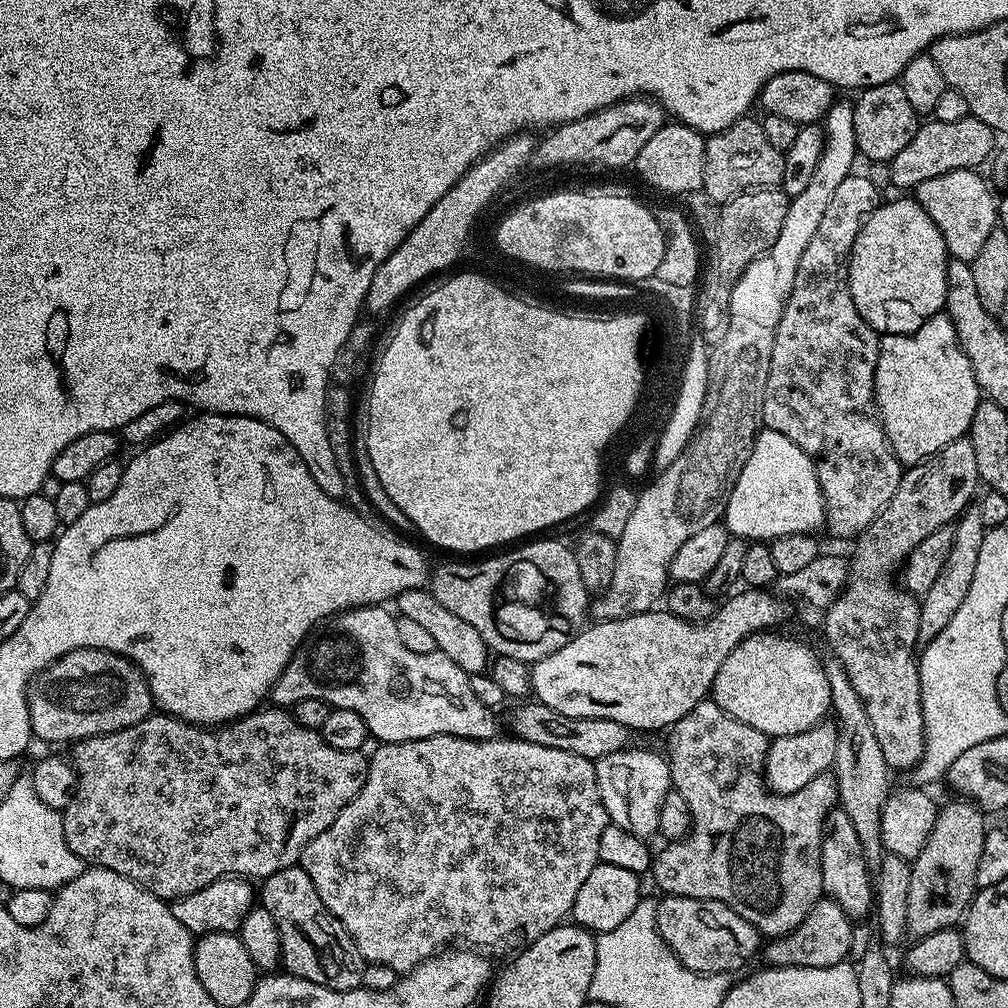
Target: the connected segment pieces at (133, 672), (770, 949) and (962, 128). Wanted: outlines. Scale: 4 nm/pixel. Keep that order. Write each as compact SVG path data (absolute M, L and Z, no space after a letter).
M79 648L67 652L62 659L44 669L42 678L29 687L28 709L32 734L37 741L49 740L52 744L64 744L67 740L89 740L91 736L105 736L107 732L117 732L126 726L134 726L134 722L142 722L153 715L154 701L148 677L131 660L116 652L108 652L105 648Z
M822 898L814 902L810 914L806 914L790 934L769 939L763 945L763 963L774 968L825 968L845 963L849 959L853 927L853 920L836 900Z
M969 114L962 122L938 122L929 119L929 124L921 123L916 129L910 143L890 161L892 167L892 184L900 190L915 190L926 178L938 178L938 174L946 174L959 168L979 169L980 163L997 151L997 133L986 122Z

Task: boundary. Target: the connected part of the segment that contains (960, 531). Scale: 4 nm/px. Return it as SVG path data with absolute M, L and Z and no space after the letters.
M972 506L960 513L955 521L952 533L954 542L950 546L950 554L946 554L946 562L942 562L942 570L930 590L920 600L920 640L932 640L958 614L958 606L966 602L966 590L970 590L970 582L974 582L974 566L978 566L978 553L982 551L982 538L986 529L980 517L979 507Z

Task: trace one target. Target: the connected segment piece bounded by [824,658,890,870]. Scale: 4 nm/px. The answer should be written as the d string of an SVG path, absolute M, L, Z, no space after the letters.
M834 658L824 664L824 673L830 682L831 711L840 733L838 734L838 754L834 765L836 792L839 807L848 815L858 834L858 842L862 842L862 854L866 858L869 869L876 870L884 855L882 842L882 806L886 806L890 795L888 775L890 769L886 758L882 758L882 749L878 746L878 738L874 738L874 729L870 727L870 718L866 718L866 706L862 706L862 698L858 698L858 690L850 686L850 678L846 670Z

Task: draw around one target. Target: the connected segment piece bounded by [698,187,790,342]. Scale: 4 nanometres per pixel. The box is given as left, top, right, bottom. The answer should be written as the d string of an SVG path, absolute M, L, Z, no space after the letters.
M779 187L753 188L751 192L739 192L733 200L719 205L716 257L712 260L712 269L703 273L703 283L698 288L698 328L708 342L724 337L724 331L728 329L728 299L732 286L744 273L746 266L770 250L770 246L774 246L778 239L778 234L782 234L782 222L786 222L789 199Z

